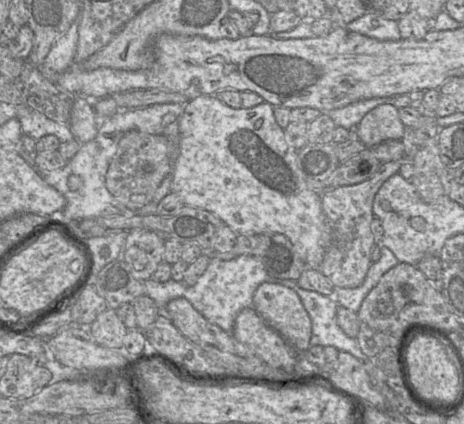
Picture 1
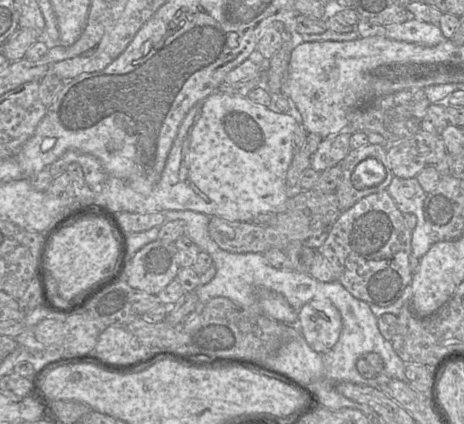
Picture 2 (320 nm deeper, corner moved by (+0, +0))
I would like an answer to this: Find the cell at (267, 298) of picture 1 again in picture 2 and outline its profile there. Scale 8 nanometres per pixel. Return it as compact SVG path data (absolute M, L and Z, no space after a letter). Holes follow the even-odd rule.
M329 299L311 300L298 311L297 325L299 334L314 351L326 353L339 339L342 318Z

